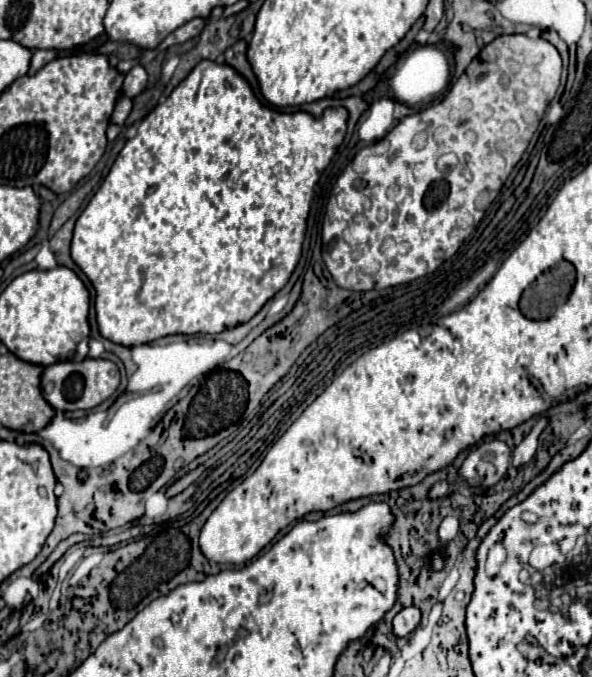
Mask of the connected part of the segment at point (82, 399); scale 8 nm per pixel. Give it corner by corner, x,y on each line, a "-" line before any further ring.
83,359
83,361
63,361
43,369
41,373
41,393
45,401
57,411
77,411
93,409
107,401
119,387
119,369
113,361
105,359

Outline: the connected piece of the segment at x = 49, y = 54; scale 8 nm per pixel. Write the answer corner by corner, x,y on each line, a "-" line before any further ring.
37,49
37,51
33,51
33,55
31,55
31,67
29,67
29,75
33,75
33,73
37,73
43,65
47,65
49,61
53,61
57,57
57,51
45,51
45,49

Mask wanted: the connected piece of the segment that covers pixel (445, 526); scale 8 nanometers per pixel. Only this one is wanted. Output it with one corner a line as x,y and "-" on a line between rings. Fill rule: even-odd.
441,523
439,525
439,539
443,543
447,543
457,535
457,531
459,531
459,523

